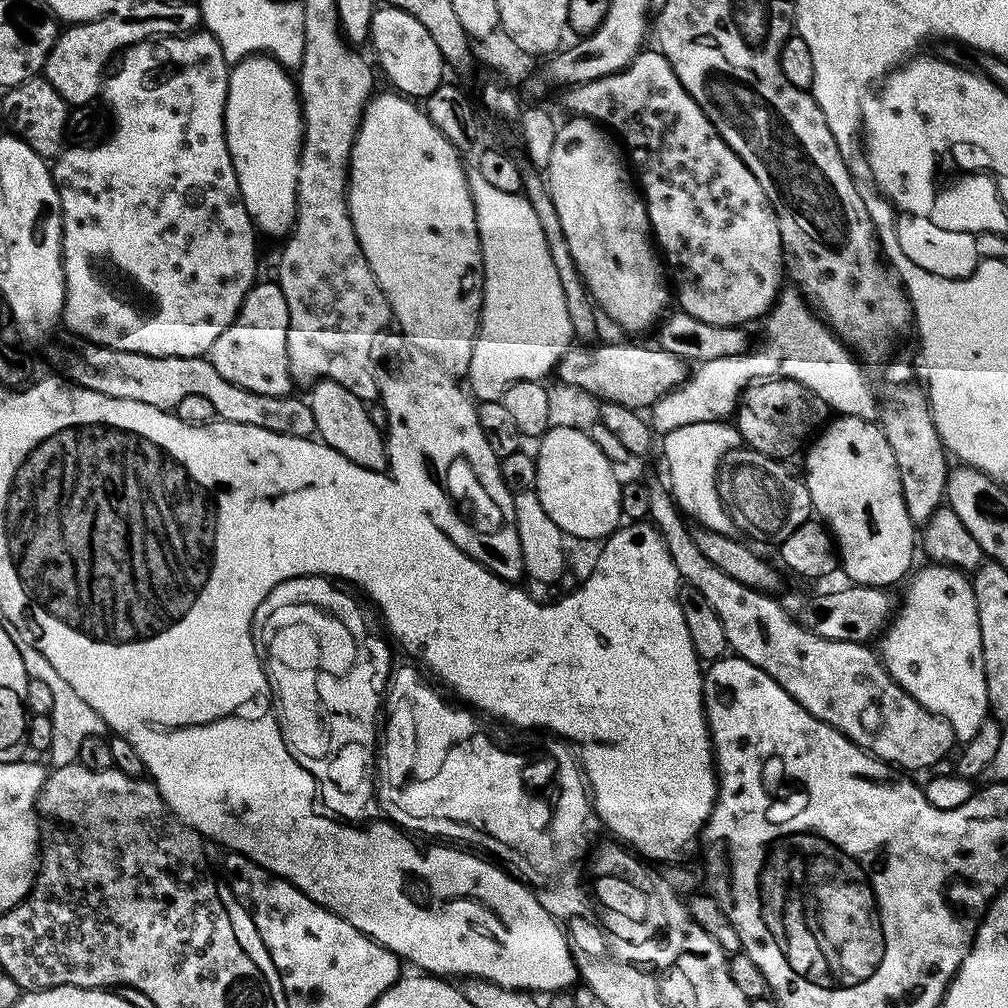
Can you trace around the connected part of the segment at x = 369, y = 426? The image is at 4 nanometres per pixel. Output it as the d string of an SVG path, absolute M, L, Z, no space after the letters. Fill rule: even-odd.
M321 379L311 385L309 392L312 393L307 393L306 399L314 414L316 436L334 450L338 450L338 454L342 454L350 462L354 462L366 470L384 472L388 467L386 436L381 425L379 428L372 421L372 416L368 413L369 405L350 390L346 390L346 386L333 380Z

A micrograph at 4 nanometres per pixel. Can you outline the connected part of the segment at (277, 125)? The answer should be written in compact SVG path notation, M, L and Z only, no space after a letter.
M259 54L231 65L224 133L248 217L263 235L283 237L296 223L296 171L304 120L297 85L279 61Z

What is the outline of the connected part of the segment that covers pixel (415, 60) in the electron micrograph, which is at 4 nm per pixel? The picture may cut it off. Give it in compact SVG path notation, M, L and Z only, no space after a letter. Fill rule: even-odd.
M391 6L377 7L372 15L370 45L376 51L375 63L397 93L409 98L427 98L438 86L445 83L446 65L436 45L433 29L418 18L406 14L406 10ZM420 96L420 97L416 97Z

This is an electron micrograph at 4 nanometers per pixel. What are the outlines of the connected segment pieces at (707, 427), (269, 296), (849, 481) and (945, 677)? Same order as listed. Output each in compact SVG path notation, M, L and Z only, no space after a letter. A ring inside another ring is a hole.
M711 420L710 422L694 422L690 426L678 426L678 430L663 433L662 440L664 440L664 460L668 463L669 481L667 480L667 483L670 485L677 509L685 517L693 516L697 520L695 522L697 525L713 528L716 532L728 532L730 521L716 489L716 473L722 457L730 450L741 447L740 432L731 423Z
M279 283L253 284L235 321L214 342L210 359L222 378L254 394L286 396L293 391L294 381L288 365L288 307Z
M837 415L835 419L811 441L812 449L810 444L808 457L804 460L802 479L810 490L813 509L834 537L842 572L844 568L852 584L888 590L891 584L898 583L900 579L903 581L913 571L912 555L918 552L918 528L912 523L902 498L898 463L895 462L894 453L879 423L853 416Z
M935 562L927 566L929 568L922 569L920 573L917 571L907 581L909 584L904 592L904 601L901 604L899 601L894 615L879 637L878 655L890 678L894 678L894 682L898 682L898 686L902 686L902 690L906 690L910 698L917 700L935 716L948 721L957 741L967 742L974 738L974 734L978 734L978 730L990 716L982 658L982 630L978 626L978 606L971 579L961 569Z

